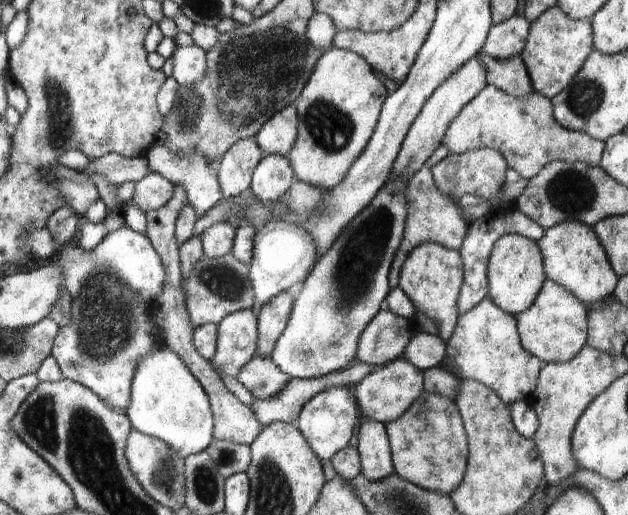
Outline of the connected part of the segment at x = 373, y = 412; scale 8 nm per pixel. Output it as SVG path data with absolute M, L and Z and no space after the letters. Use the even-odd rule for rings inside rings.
M406 358L394 359L383 367L374 369L353 388L360 416L383 423L391 423L412 406L423 393L423 371L421 365Z

